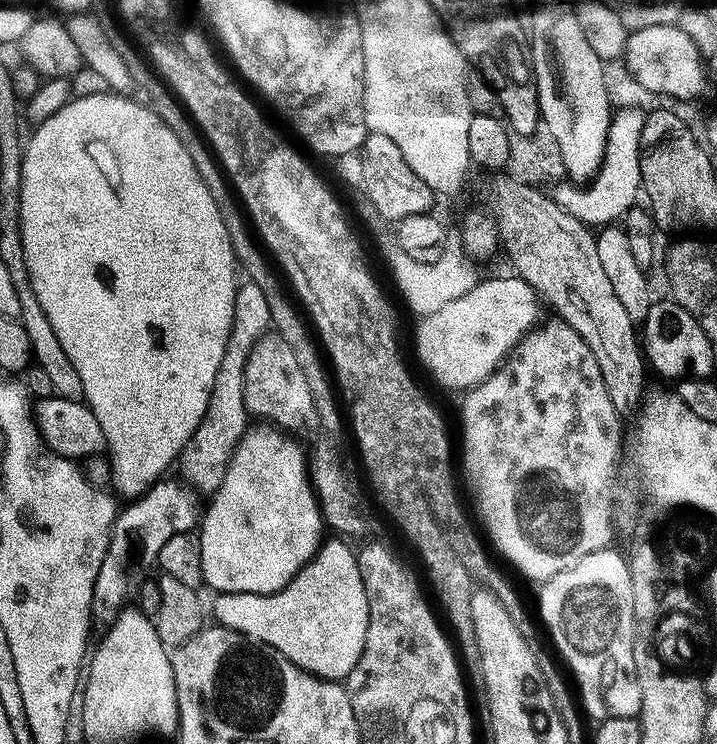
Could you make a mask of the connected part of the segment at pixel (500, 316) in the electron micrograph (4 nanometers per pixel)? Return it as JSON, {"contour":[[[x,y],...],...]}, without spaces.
{"contour":[[[519,278],[477,283],[474,291],[460,298],[458,302],[450,302],[450,306],[424,318],[416,332],[416,352],[420,355],[421,362],[428,367],[429,374],[442,387],[471,390],[486,383],[495,372],[499,372],[506,358],[511,357],[537,331],[540,304],[542,305],[542,297]]]}

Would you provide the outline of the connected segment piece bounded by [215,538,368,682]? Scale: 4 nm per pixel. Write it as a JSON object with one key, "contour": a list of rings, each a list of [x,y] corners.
{"contour":[[[340,538],[323,545],[320,551],[308,561],[308,564],[292,579],[281,592],[273,596],[255,596],[254,594],[217,595],[216,620],[219,627],[256,644],[265,644],[273,648],[280,656],[285,656],[293,669],[307,672],[309,676],[325,682],[344,682],[358,666],[366,646],[368,633],[368,599],[366,588],[360,573],[360,561],[355,551],[347,548]]]}

